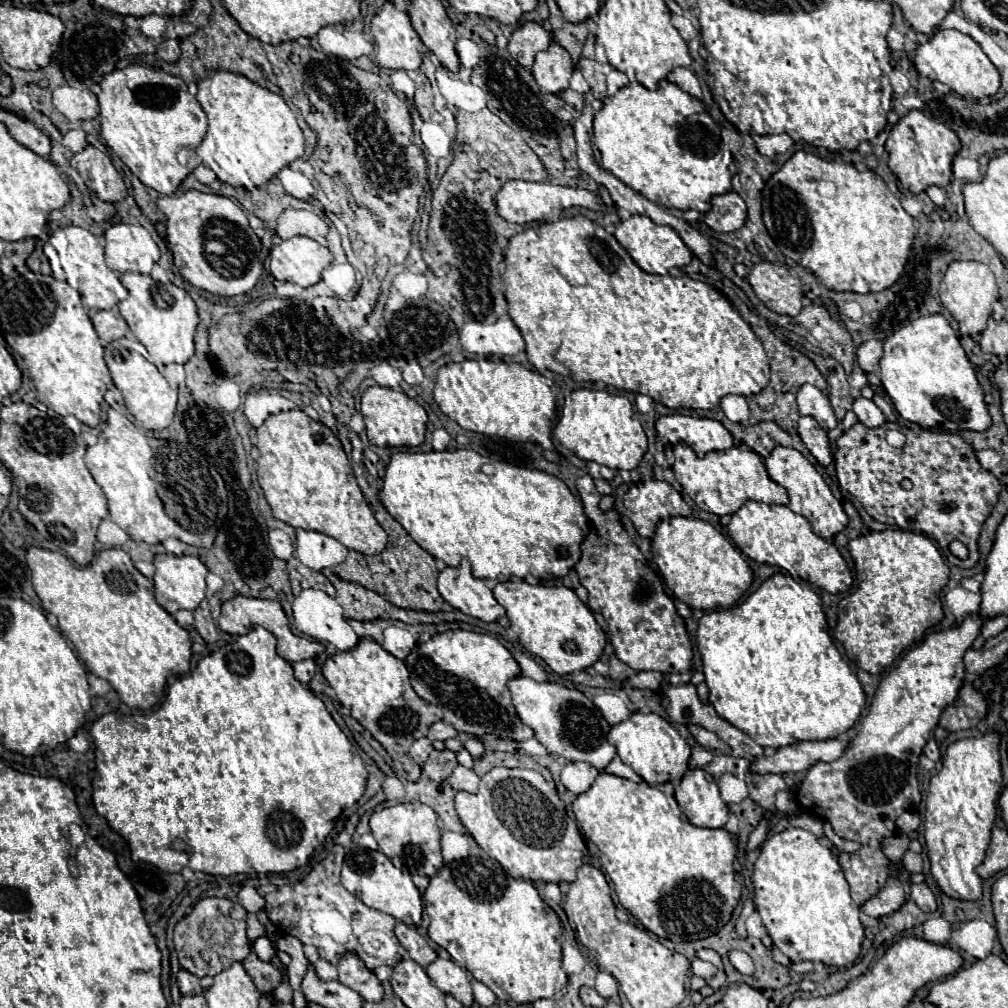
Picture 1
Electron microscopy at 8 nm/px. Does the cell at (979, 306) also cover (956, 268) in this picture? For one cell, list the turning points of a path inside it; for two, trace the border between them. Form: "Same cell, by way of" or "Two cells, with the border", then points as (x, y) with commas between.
Same cell, by way of (981, 304)

